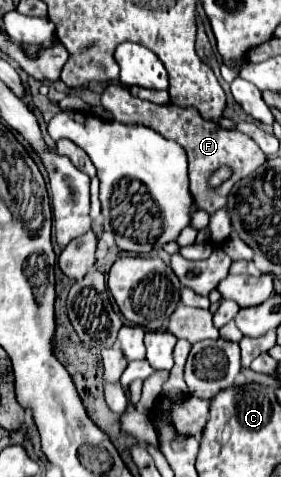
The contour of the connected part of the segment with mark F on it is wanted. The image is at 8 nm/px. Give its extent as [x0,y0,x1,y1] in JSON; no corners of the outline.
[101,85,265,213]

